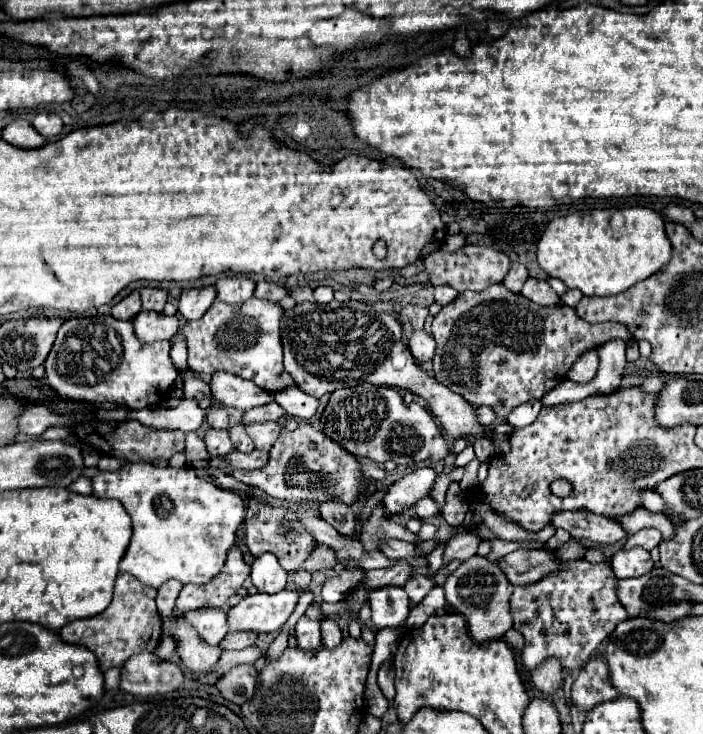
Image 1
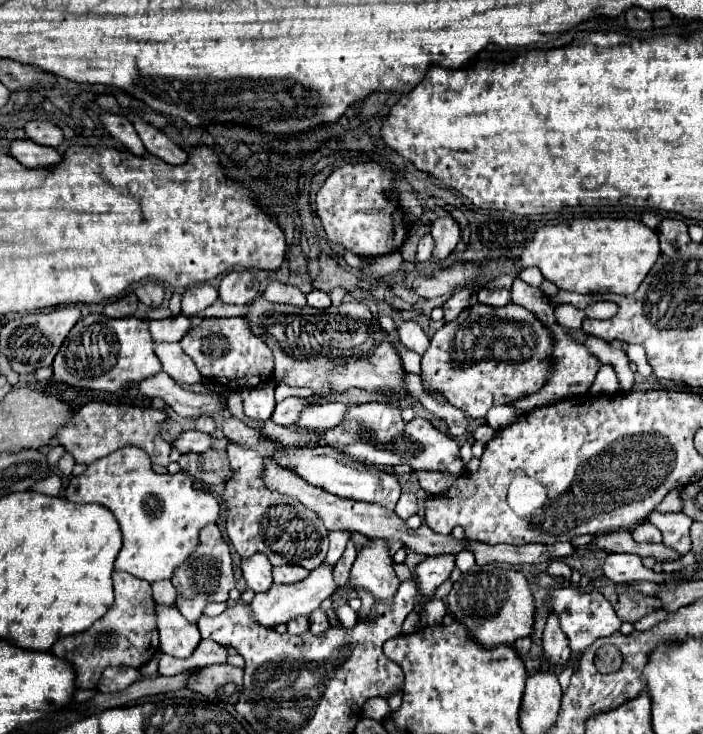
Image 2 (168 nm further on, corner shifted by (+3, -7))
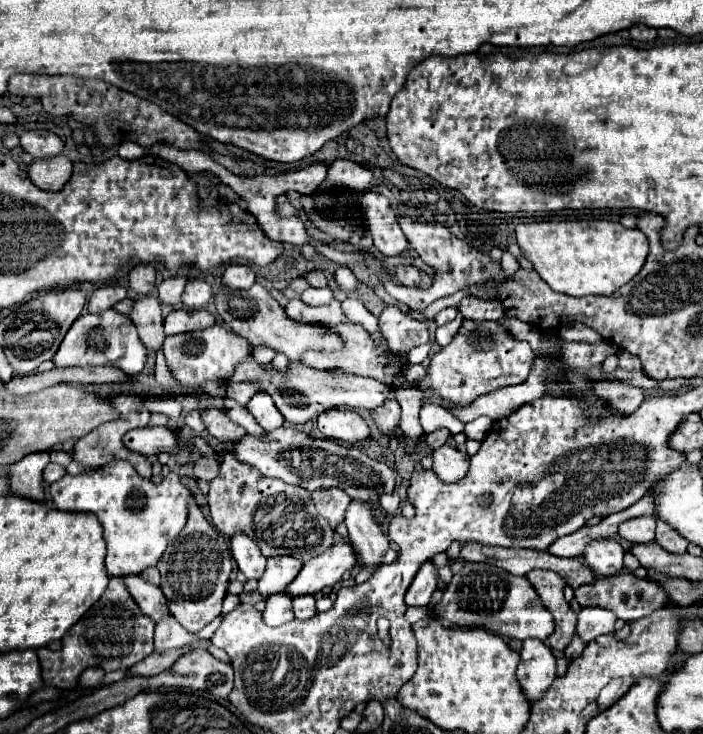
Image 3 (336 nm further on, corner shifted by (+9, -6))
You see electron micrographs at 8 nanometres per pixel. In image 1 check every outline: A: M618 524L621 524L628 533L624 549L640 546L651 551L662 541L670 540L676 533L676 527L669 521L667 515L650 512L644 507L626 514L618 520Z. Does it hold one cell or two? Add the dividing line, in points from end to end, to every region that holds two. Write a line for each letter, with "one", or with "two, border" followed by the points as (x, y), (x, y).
A: two, border (628, 535), (642, 527), (651, 526), (660, 532), (662, 540)

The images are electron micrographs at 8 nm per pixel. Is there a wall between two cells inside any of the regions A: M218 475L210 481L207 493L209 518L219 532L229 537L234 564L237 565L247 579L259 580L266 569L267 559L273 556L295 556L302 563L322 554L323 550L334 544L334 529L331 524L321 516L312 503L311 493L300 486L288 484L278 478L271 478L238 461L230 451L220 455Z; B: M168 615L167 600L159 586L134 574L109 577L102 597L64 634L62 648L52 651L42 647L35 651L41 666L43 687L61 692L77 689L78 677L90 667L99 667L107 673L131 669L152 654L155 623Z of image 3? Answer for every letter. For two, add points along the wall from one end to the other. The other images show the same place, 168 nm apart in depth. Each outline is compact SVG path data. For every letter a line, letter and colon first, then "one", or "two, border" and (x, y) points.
A: two, border (230, 537), (236, 530), (243, 530), (257, 543), (259, 550), (267, 558)
B: two, border (123, 577), (123, 584), (129, 595), (155, 622)

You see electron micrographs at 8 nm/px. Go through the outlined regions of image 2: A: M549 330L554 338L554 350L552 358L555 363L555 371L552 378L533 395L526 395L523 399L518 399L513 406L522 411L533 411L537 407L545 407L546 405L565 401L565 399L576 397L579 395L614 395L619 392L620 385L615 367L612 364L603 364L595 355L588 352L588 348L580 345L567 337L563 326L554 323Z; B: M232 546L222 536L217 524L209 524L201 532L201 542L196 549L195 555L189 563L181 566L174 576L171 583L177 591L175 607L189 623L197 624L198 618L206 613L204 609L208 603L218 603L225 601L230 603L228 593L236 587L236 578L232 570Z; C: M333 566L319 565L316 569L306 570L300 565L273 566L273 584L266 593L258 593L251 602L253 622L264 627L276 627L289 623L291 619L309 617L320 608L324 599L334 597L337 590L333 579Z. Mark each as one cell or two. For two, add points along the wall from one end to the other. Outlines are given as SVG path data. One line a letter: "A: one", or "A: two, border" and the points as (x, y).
A: two, border (603, 364), (587, 388), (587, 393)
B: one
C: two, border (311, 570), (298, 582), (292, 584), (273, 584)

